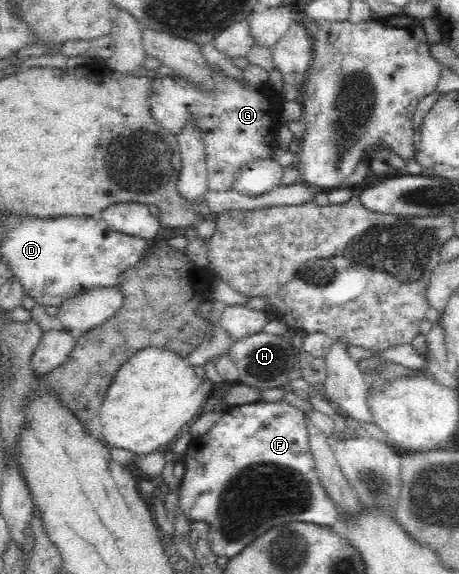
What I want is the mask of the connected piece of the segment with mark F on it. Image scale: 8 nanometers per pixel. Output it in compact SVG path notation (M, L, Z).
M283 400L256 401L225 407L215 423L208 432L193 438L187 453L182 456L185 473L180 481L177 505L188 521L208 524L210 549L217 556L234 557L255 537L286 522L332 526L338 521L339 511L323 489L314 468L314 456L308 443L308 422L300 409Z

